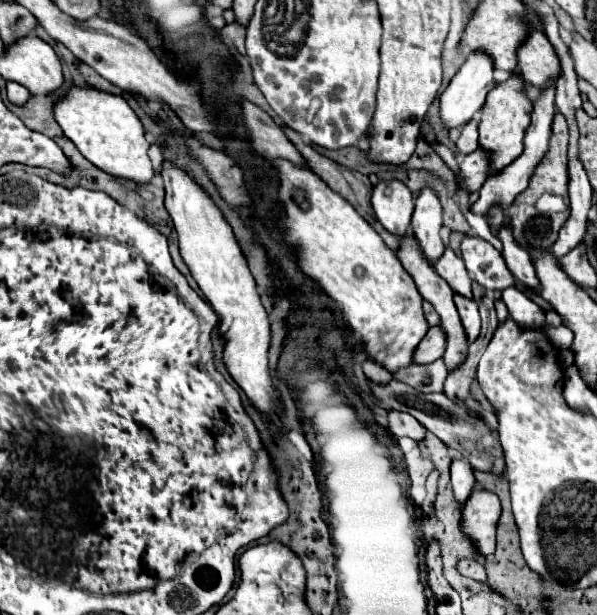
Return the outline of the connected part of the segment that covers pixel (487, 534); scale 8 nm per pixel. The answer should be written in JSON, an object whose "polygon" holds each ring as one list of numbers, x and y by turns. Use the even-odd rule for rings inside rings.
{"polygon":[[475,488,461,512,461,530,475,546,481,558,495,552,495,528,501,514,499,498,487,490]]}

